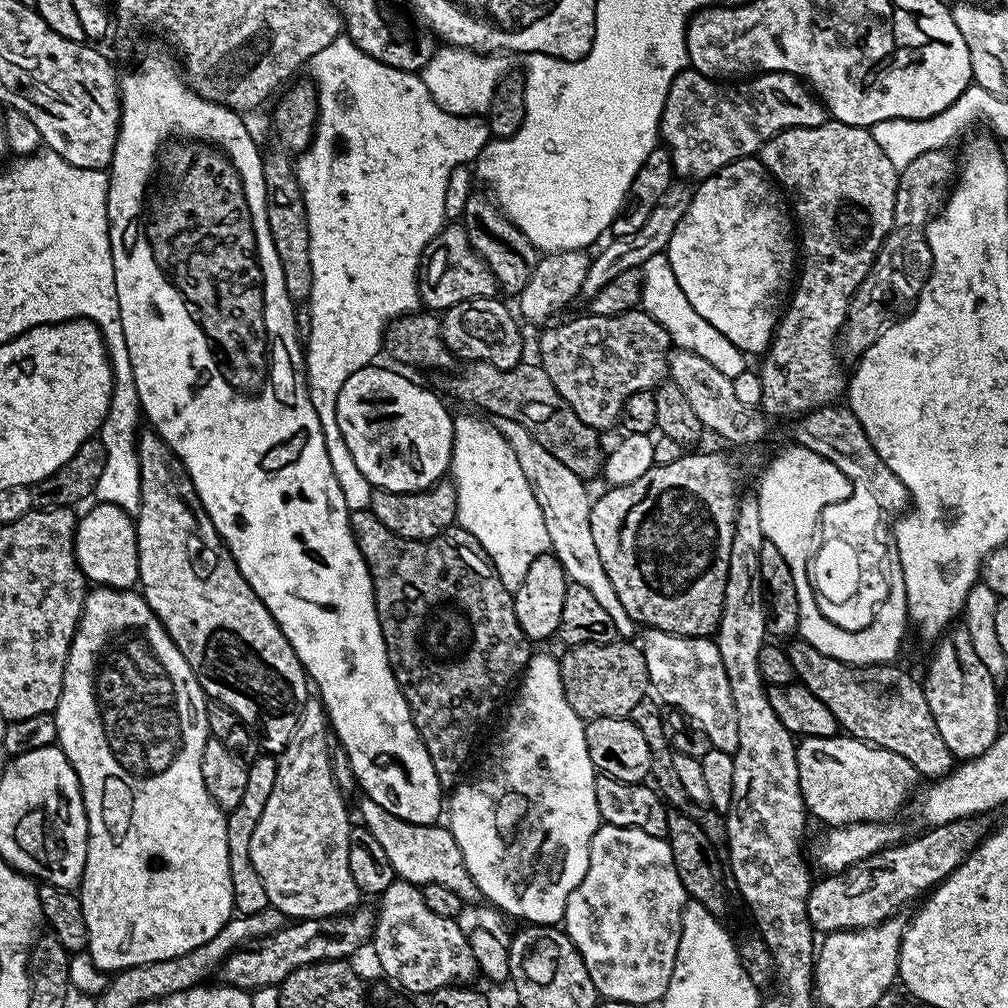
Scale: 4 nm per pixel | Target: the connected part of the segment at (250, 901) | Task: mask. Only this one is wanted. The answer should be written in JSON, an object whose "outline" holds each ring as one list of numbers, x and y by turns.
{"outline":[[261,754,248,764,246,791,238,801,238,806,227,813,226,846,230,862,230,886,232,887,232,903,235,911,241,916,258,914,269,907,266,898,266,886,262,886,262,878,258,878,258,870,254,870,254,862,250,862,250,838,254,838,254,830,258,827,258,818,262,818,262,810,266,810,266,801,274,791,274,778,278,778,277,757,272,754]]}

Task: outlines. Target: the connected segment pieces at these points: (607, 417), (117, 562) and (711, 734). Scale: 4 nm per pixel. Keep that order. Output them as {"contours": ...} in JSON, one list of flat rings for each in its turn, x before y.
{"contours":[[[643,310,617,316,583,315,541,334,538,363,550,374,554,390,570,402,570,410,586,426,605,430,619,421,622,406,630,394,647,392,665,382,673,342,662,325]],[[93,503,93,508,76,522,76,561,85,581,105,588,137,587,138,546,136,545,136,521,126,510,113,504]],[[648,628,645,633,642,651,646,658,648,683,654,692,657,692,655,695,668,708,677,708,679,712,687,714,689,720,703,730,706,738,710,738,712,747,723,752,736,753,738,718,734,714,734,697,730,694,730,682,726,682,726,666,722,666,722,654,718,654,715,639,706,636,671,636,669,632,663,632,657,628]]]}

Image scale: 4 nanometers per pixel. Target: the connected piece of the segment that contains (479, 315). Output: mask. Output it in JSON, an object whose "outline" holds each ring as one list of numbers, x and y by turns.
{"outline":[[500,298,467,300,444,309,440,316,440,329,453,357,460,359,461,356,461,361,481,360,502,370,510,370,525,359,524,336,520,333,511,310]]}

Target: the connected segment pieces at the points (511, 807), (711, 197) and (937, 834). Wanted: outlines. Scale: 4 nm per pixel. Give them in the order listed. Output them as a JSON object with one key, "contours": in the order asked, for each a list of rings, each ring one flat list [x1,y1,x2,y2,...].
{"contours":[[[547,654,533,655,532,659,528,661,528,667,524,669,519,677,518,688,519,684,520,697,509,706,508,717,504,720,504,729,501,730,500,737,496,740,496,745,489,750,488,761,481,766,480,773,473,780,461,779,454,791,449,795,453,796,449,800,447,797,446,827,454,834,454,842,458,842,458,846,462,850,466,870,470,870,470,878,474,878,480,895,485,901,488,899,490,903,501,908,508,916,517,916,518,919,524,920,520,922,527,922,529,925,546,924,556,926,564,919,566,902,570,898,574,886,578,886,578,882,582,882,582,878,586,878,586,870,590,862,590,842,602,823,598,802,594,798,594,786,596,785,598,773,595,766,590,762,590,754,586,750,585,721,581,720,578,714,574,714,570,702,566,702,564,697,564,687,560,677,560,661]],[[759,158,736,160,695,185,692,200,686,214,682,214,682,222,678,222,678,230,674,230,674,238,670,238,666,255,678,286,682,286,682,294,686,294,686,302,718,334,726,334,742,353,767,353,794,288,798,244,794,239,794,216,789,201]],[[969,818,937,824,913,840,905,839,875,852,846,872,825,875,825,880,817,879,808,895,808,921,817,933,827,934,872,928,892,919,915,896,923,897,943,882,980,845,990,828,986,821]]]}

